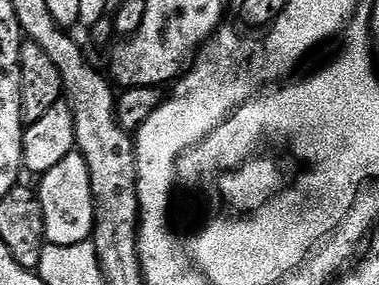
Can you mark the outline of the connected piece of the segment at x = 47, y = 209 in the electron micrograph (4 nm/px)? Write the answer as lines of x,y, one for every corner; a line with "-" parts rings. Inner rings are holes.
78,150
71,152
57,166
41,176
37,195
45,218
48,244
77,246
86,244
95,234
95,198
91,174
85,158

